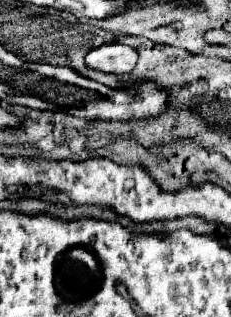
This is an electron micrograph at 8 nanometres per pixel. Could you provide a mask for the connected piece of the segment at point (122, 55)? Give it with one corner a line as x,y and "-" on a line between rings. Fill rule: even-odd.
101,44
85,56
85,66
105,74
129,74
137,64
137,52
125,44

